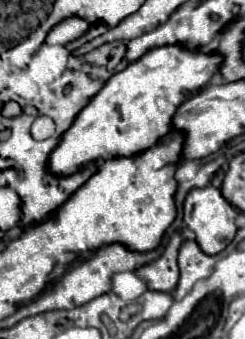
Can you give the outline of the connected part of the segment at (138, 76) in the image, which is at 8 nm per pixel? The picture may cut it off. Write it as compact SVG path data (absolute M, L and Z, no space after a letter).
M162 46L156 50L150 50L140 60L132 62L126 70L116 72L102 90L90 98L90 102L76 114L70 128L62 134L60 144L50 152L48 156L48 170L54 176L70 176L78 170L82 170L90 162L98 160L110 160L118 156L134 156L138 152L148 150L154 146L162 136L166 136L172 128L172 116L176 108L192 98L204 84L214 76L216 66L220 66L220 58L216 54L202 54L198 50L184 50L182 46Z

